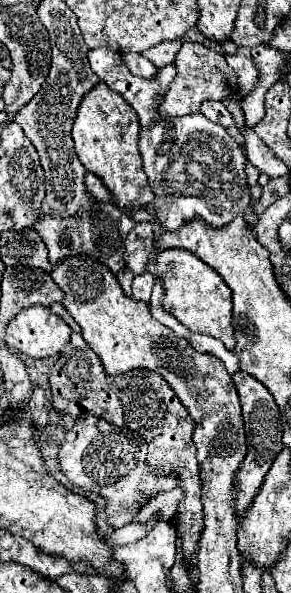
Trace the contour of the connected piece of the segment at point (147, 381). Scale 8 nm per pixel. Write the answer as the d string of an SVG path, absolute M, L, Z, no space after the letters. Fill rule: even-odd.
M91 348L71 350L61 354L55 368L51 370L49 382L53 390L53 406L59 412L73 418L79 418L85 412L95 414L107 422L113 422L119 428L137 432L141 438L151 438L151 458L155 458L155 462L163 462L163 468L177 470L179 486L185 490L185 498L177 508L175 528L183 534L185 560L191 560L195 554L199 534L203 530L199 466L195 460L195 444L191 440L195 420L181 404L173 388L165 382L161 374L145 368L131 370L119 376L109 376L103 370L99 356ZM159 436L167 436L167 438L159 438Z

